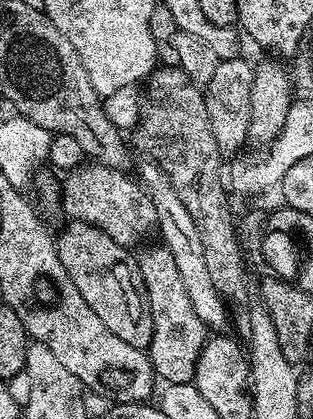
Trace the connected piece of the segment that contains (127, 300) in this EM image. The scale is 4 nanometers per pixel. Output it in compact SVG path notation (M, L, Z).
M73 220L67 224L60 237L58 233L55 238L56 250L58 259L62 259L62 267L66 267L66 275L70 275L74 287L78 287L78 295L86 299L90 311L94 311L94 315L98 315L98 319L102 319L122 343L147 350L152 342L154 323L137 254L131 248L114 243L96 226Z

